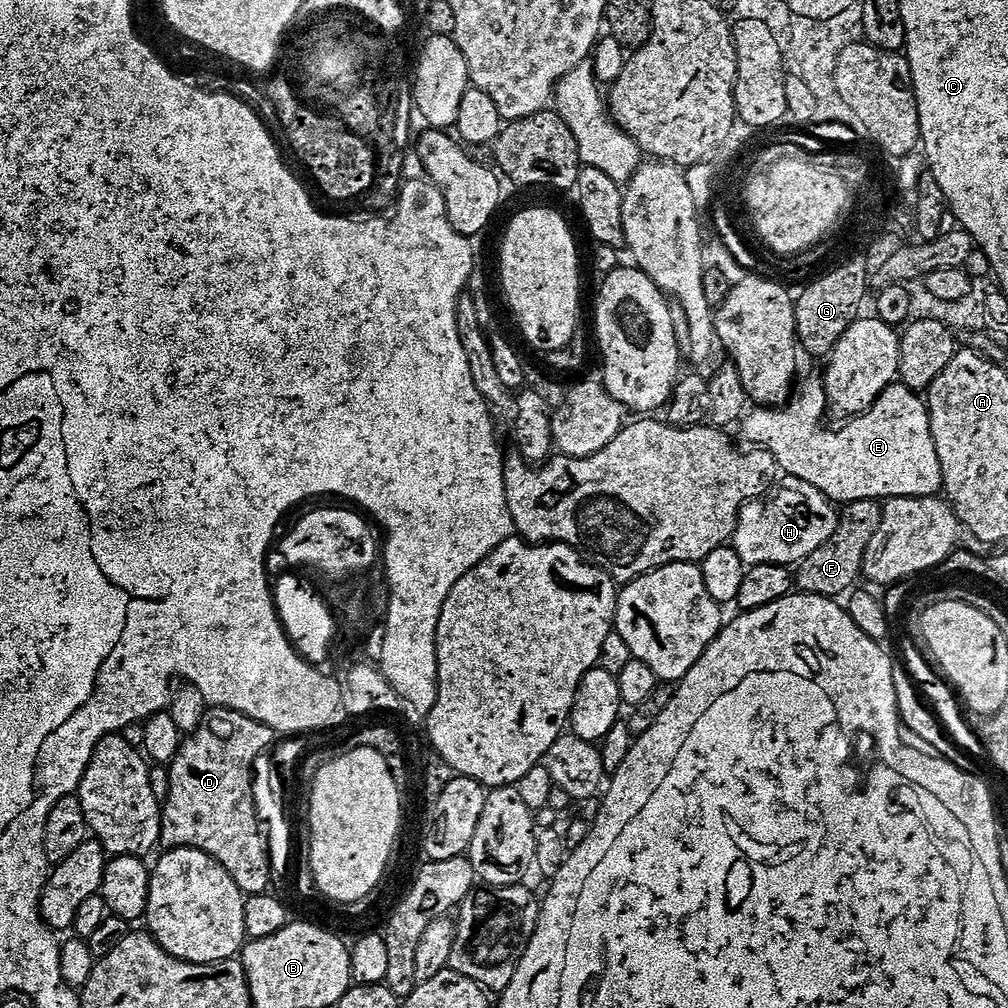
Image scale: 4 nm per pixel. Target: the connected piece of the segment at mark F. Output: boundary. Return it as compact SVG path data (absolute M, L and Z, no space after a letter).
M859 500L845 505L841 509L834 534L797 565L794 572L795 587L805 595L829 598L849 593L863 573L866 548L881 522L882 512L881 503L875 500Z

